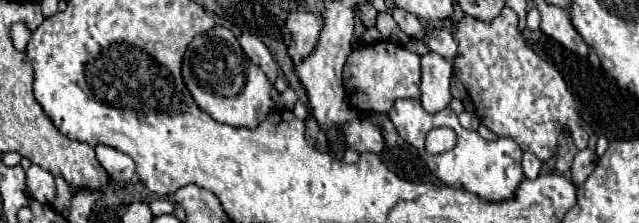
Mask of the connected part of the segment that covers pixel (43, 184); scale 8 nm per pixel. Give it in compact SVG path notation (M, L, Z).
M30 166L30 170L26 172L26 186L28 186L28 194L32 194L32 198L36 198L38 202L54 202L56 196L56 186L54 186L54 176L46 170L42 170L40 166Z

